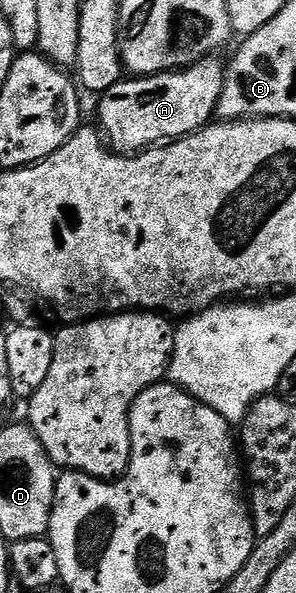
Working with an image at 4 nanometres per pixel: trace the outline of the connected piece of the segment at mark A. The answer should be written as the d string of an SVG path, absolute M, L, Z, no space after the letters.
M208 58L197 61L189 68L180 68L177 72L121 78L98 97L98 127L106 143L120 154L138 154L160 142L190 136L192 132L207 127L212 123L215 107L221 98L224 71L224 61Z

